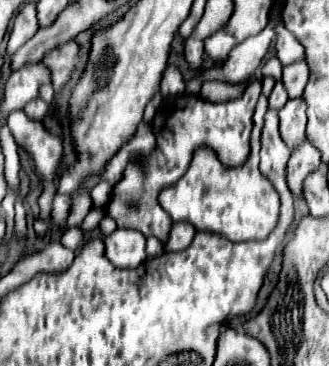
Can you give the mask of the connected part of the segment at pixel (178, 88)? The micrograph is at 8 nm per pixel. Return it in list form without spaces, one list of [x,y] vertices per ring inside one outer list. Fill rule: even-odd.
[[[172,64],[164,72],[164,78],[162,78],[162,96],[164,98],[180,96],[180,94],[184,94],[184,90],[186,90],[186,84],[184,84],[182,72],[180,72],[180,68],[176,64]]]

